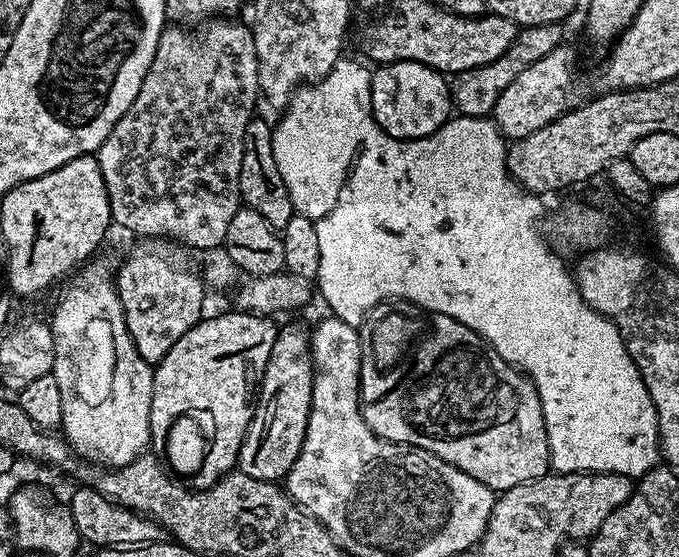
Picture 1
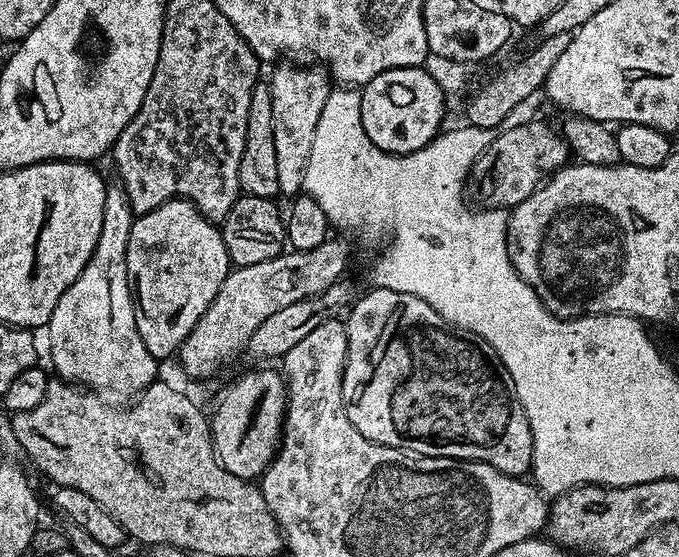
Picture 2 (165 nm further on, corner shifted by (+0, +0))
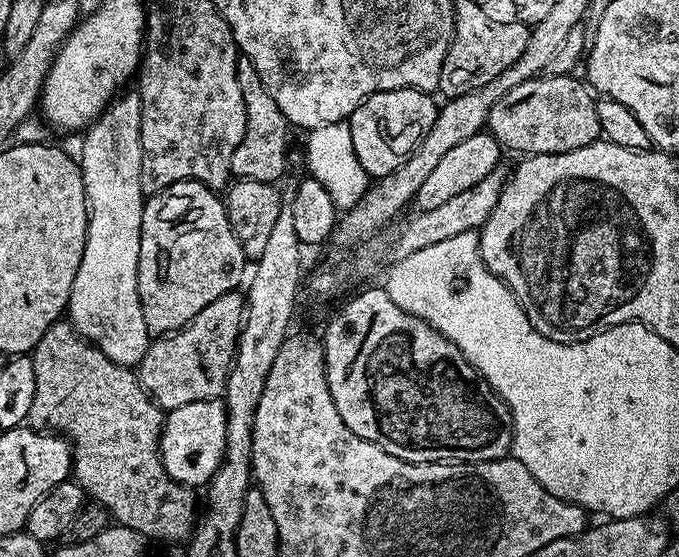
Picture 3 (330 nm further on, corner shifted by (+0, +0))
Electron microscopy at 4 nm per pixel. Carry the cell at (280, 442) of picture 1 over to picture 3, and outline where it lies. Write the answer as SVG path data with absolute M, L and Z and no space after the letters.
M217 398L202 402L186 402L186 406L173 408L165 415L164 428L160 431L160 457L170 478L174 478L179 484L185 484L187 488L193 490L203 489L207 485L212 475L218 470L226 450L227 413L223 399Z

